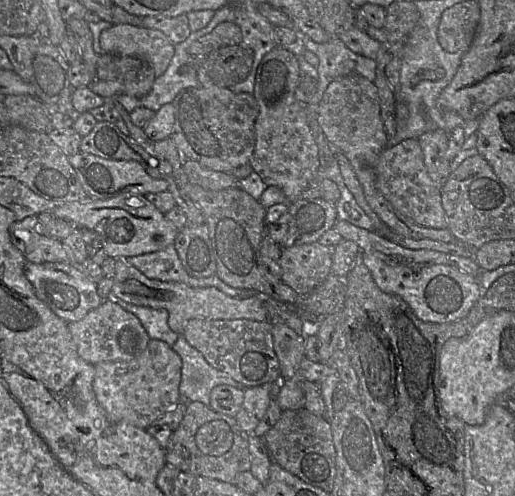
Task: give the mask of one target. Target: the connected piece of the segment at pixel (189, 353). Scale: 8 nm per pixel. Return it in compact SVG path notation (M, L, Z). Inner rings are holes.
M181 335L171 347L182 361L179 384L181 402L201 402L209 406L211 390L218 385L245 389L226 373L212 367Z

